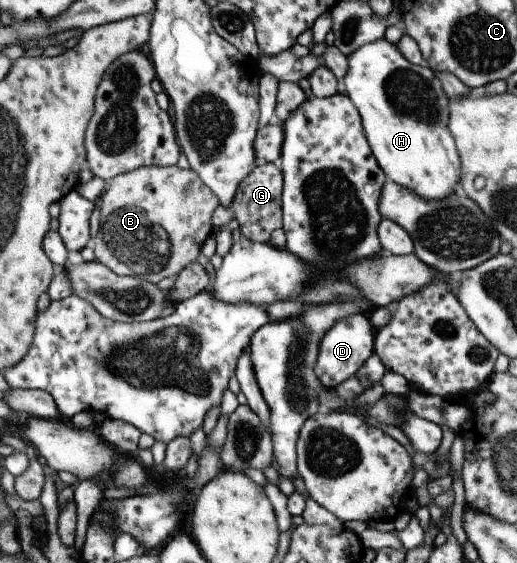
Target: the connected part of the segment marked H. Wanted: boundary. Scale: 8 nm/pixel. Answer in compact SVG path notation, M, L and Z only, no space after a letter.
M385 38L359 47L346 56L346 63L348 69L342 77L344 91L358 112L370 153L382 169L385 179L416 193L424 201L438 201L448 197L452 187L458 183L458 157L452 137L446 129L448 98L432 69L412 65L402 57L397 44L392 44Z

